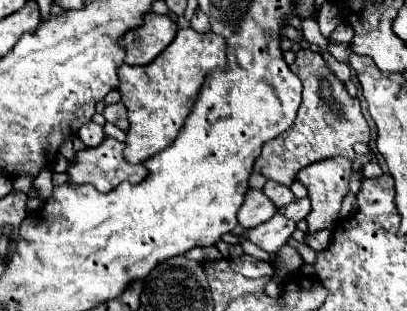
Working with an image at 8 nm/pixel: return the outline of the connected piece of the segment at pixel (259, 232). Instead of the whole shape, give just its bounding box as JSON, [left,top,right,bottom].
[223,213,295,255]

